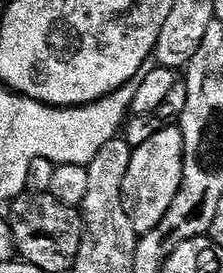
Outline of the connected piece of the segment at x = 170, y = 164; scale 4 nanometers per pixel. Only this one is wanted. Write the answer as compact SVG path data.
M166 124L147 143L136 146L131 155L131 167L127 167L127 179L123 179L123 211L131 219L131 227L137 234L146 233L167 215L175 195L179 195L179 183L183 181L183 135L176 124Z

